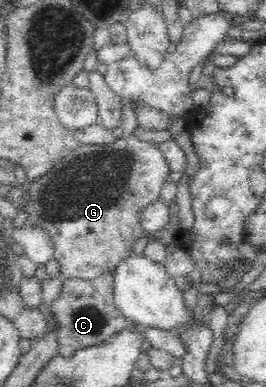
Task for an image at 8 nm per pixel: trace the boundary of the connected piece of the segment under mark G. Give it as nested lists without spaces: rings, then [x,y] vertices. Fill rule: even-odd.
[[[134,135],[122,137],[108,145],[79,145],[50,174],[32,183],[29,200],[23,204],[24,211],[28,213],[26,225],[46,228],[54,242],[55,259],[60,263],[59,273],[65,280],[96,279],[99,275],[114,271],[122,260],[131,255],[136,241],[148,237],[150,233],[141,224],[141,213],[160,200],[161,189],[169,183],[171,172],[161,147]]]

